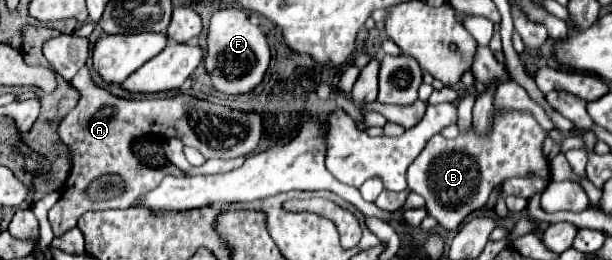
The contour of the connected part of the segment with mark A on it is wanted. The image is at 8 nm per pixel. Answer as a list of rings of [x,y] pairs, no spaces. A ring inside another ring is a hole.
[[[89,67],[77,71],[71,79],[71,85],[81,91],[81,99],[73,111],[61,121],[59,135],[65,145],[73,151],[73,169],[65,181],[65,189],[61,199],[49,211],[49,223],[55,235],[63,235],[71,227],[77,225],[79,217],[87,211],[103,211],[109,209],[127,209],[139,195],[153,191],[165,173],[183,175],[175,167],[129,167],[133,163],[131,145],[139,135],[153,135],[149,139],[167,141],[171,137],[179,137],[183,145],[195,147],[201,151],[205,159],[233,159],[239,155],[249,155],[263,135],[263,117],[257,111],[239,111],[225,105],[217,105],[211,101],[195,99],[189,95],[173,95],[173,97],[145,97],[145,99],[123,99],[111,93],[109,87],[101,87],[95,83]],[[117,173],[123,179],[125,193],[115,199],[94,202],[86,195],[87,187],[99,175]]]

